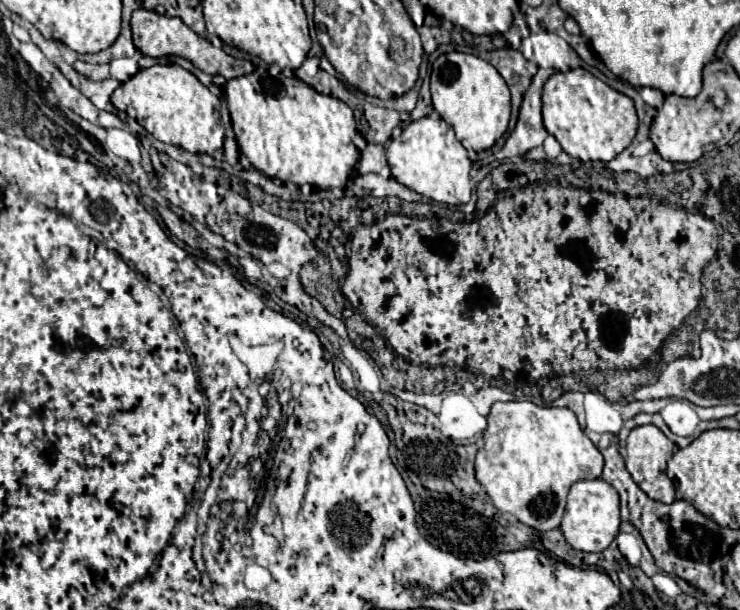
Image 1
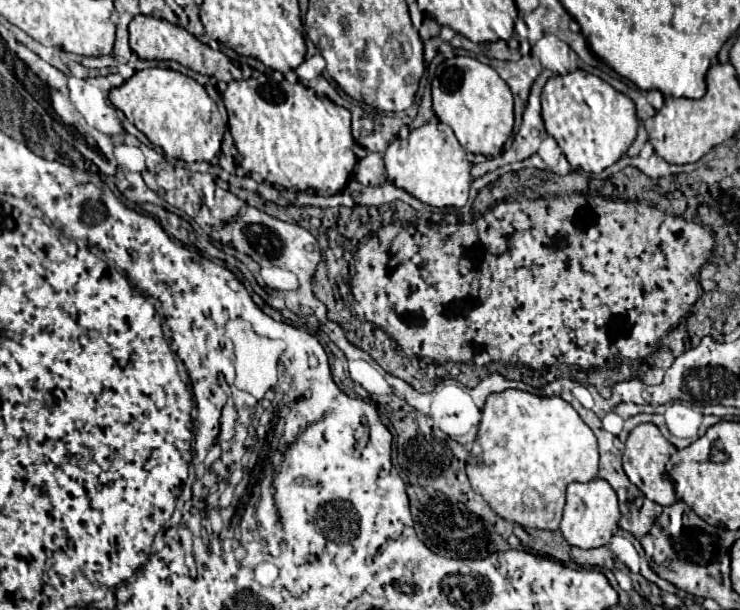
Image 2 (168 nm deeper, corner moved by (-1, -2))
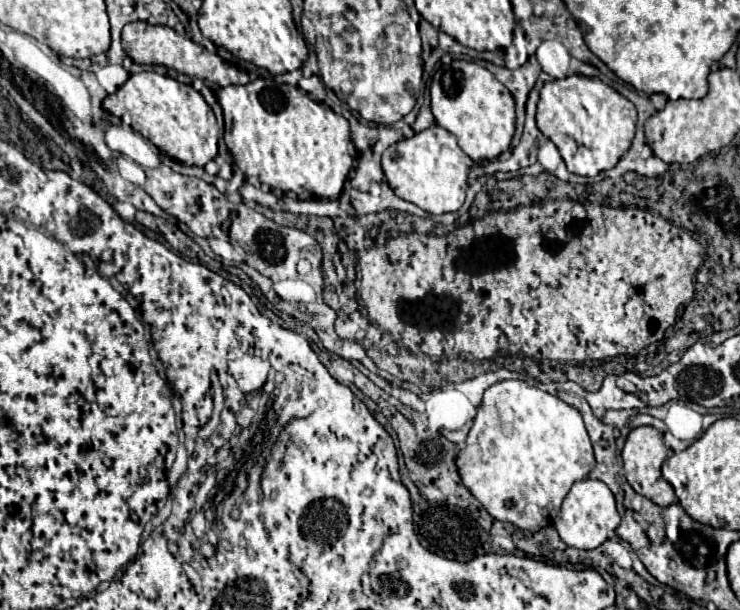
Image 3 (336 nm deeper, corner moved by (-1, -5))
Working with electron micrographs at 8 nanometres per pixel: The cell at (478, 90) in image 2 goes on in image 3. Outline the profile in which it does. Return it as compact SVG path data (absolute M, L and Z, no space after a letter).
M453 60L451 66L441 68L433 74L431 82L431 110L435 116L435 122L445 128L447 132L455 134L459 140L461 150L471 160L495 160L501 152L509 150L511 138L515 134L515 100L511 92L485 68L477 66L475 62L467 60Z

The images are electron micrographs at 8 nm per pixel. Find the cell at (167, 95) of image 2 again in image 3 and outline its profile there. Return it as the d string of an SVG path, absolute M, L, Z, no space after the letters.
M157 72L131 74L129 80L111 96L103 100L103 110L120 118L151 140L161 152L185 166L205 166L218 154L218 141L222 131L203 96L193 86L181 84Z

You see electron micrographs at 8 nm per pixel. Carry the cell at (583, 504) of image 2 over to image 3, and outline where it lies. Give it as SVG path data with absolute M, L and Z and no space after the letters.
M585 478L581 482L575 482L569 490L569 494L563 500L561 512L555 518L555 528L561 536L561 540L567 546L573 548L583 548L583 550L591 550L601 546L619 526L619 514L615 508L615 498L613 492L609 490L609 486L601 480L591 480Z

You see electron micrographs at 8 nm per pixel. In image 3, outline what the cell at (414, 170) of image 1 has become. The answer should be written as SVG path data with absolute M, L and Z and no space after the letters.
M437 124L389 146L383 152L383 172L391 190L399 198L417 204L429 214L455 212L465 202L469 174L469 166L465 164L465 152L459 148L457 138Z

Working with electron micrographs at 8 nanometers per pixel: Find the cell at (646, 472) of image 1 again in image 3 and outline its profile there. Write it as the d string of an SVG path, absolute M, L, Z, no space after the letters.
M653 426L633 428L627 436L621 456L623 456L623 466L625 466L625 478L637 494L653 500L657 506L669 506L675 502L673 486L661 478L661 464L667 458L667 446L663 444L663 436L657 428Z

